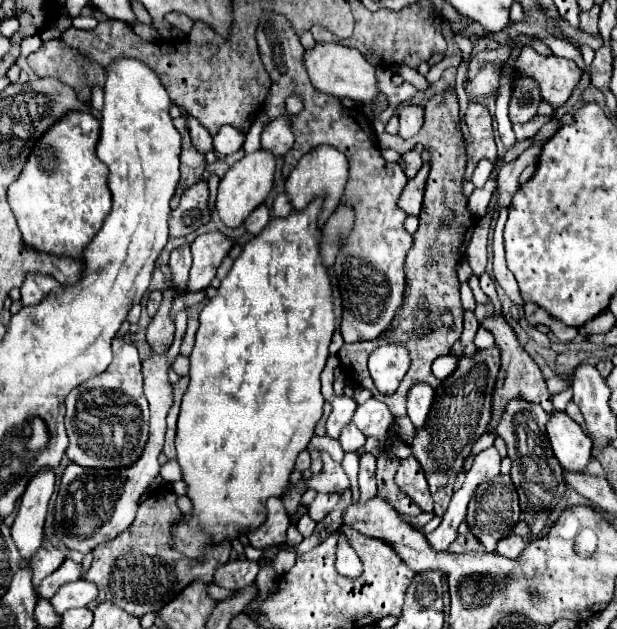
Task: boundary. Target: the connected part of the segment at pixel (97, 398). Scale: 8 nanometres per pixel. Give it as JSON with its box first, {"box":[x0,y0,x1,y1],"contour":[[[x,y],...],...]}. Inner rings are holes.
{"box":[66,340,148,468],"contour":[[[128,340],[112,342],[114,360],[100,374],[68,394],[66,430],[70,446],[66,456],[84,468],[130,468],[148,440],[148,400],[142,388],[142,364],[138,350]]]}

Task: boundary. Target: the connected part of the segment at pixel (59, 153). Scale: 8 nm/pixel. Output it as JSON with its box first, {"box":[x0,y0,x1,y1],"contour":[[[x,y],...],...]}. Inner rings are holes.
{"box":[8,112,110,260],"contour":[[[70,112],[38,140],[20,178],[8,188],[8,204],[28,246],[82,260],[84,248],[102,228],[110,212],[108,168],[96,156],[100,122],[86,112]]]}

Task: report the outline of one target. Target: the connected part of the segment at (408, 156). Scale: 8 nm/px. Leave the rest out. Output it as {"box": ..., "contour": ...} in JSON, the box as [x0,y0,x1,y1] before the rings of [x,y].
{"box":[402,150,422,178],"contour":[[[410,150],[410,152],[406,152],[402,158],[404,158],[404,174],[406,174],[408,178],[416,176],[416,172],[422,168],[422,158],[420,158],[420,154],[418,154],[416,150]]]}

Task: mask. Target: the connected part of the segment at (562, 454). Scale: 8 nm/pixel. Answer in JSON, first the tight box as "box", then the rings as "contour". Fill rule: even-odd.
{"box":[546,410,592,472],"contour":[[[554,410],[546,424],[548,440],[552,452],[564,470],[586,472],[586,464],[592,458],[592,440],[582,432],[582,428],[566,414]]]}

